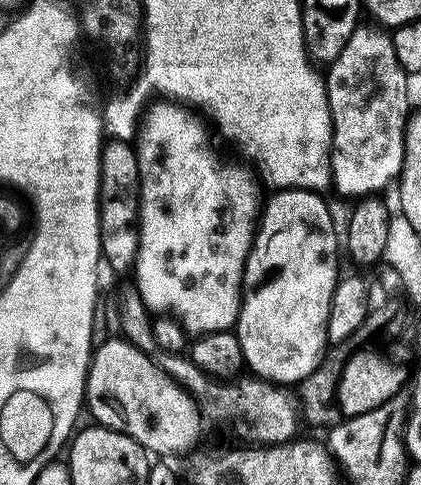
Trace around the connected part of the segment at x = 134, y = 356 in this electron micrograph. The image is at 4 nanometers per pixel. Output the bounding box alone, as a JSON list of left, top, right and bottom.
[85,337,203,457]

